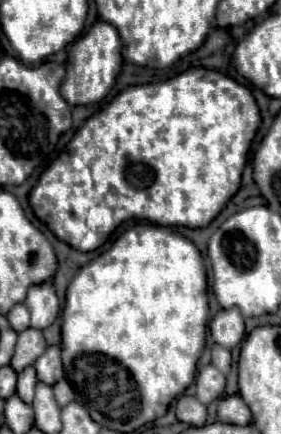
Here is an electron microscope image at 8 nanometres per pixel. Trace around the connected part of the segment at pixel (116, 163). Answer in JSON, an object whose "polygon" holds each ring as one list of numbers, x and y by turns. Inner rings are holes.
{"polygon":[[191,68,183,74,179,74,177,78,171,78,167,82,159,82,159,84,143,84,143,86,129,86,127,90,123,90,109,106,105,106,99,114,87,118,87,122,77,130,77,134,73,136,73,140,69,142,69,152,62,152,55,160,49,164,37,182,37,186,31,190,29,194,29,204,37,210,39,218,49,226,49,230,55,232,55,236,63,242,67,242,69,246,81,250,81,252,89,252,99,248,107,236,125,220,129,218,145,218,149,222,155,222,159,226,187,226,187,228,205,228,209,226,209,222,223,210,223,206,229,202,231,196,237,194,239,184,241,184,241,174,243,174,243,166,247,162,247,152,250,151,251,143,255,138,255,132,261,124,261,116,259,116,259,108,257,102,253,100,251,92,241,86,239,82,235,82,233,78,217,72,217,70,207,70,207,68]]}

